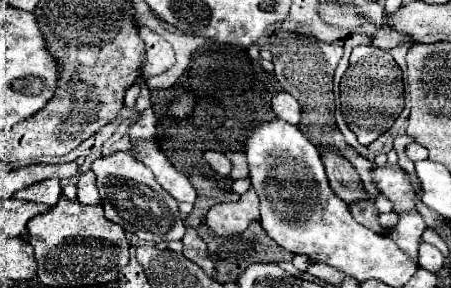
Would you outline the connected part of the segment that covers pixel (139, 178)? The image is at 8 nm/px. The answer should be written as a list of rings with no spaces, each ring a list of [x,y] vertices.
[[[116,152],[108,158],[98,158],[92,164],[92,170],[98,178],[98,192],[104,216],[110,222],[120,224],[126,232],[138,236],[148,244],[182,240],[186,226],[178,212],[178,202],[166,190],[162,190],[150,168],[146,168],[128,152]]]

